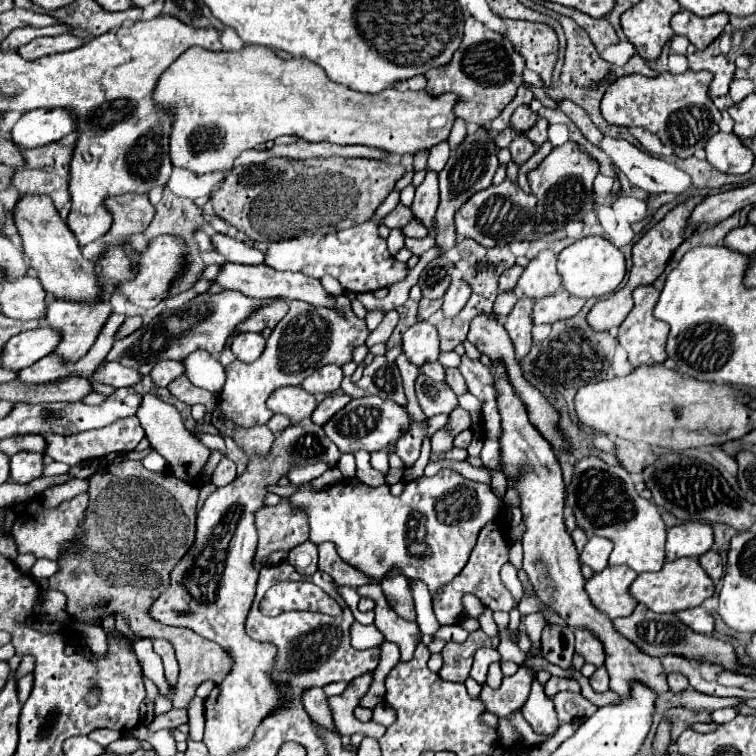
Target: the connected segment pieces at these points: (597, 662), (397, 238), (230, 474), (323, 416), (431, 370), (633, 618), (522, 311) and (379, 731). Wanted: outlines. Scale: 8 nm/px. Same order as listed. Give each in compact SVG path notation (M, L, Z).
M575 630L575 652L579 652L585 662L593 666L603 666L605 662L605 652L601 648L601 642L595 636L589 636L589 632L579 632Z
M391 230L391 234L389 234L389 238L387 238L387 244L389 244L389 252L395 256L403 246L405 246L405 242L403 242L403 234L401 234L401 230Z
M223 458L219 462L219 466L215 468L213 476L211 476L211 482L215 486L225 486L229 482L233 482L233 478L237 478L237 472L235 472L235 462L231 462L229 458Z
M333 394L333 396L325 398L325 400L317 406L317 410L313 412L313 416L311 416L313 424L317 424L317 426L325 426L325 422L329 422L331 416L337 414L349 400L351 400L351 398L349 398L347 394L343 394L343 396L335 396L335 394Z
M433 362L433 364L425 364L421 368L423 374L427 374L431 380L435 382L445 382L445 366L441 366L439 362Z
M637 604L637 608L633 610L631 616L615 618L613 628L617 628L617 632L621 636L629 638L633 644L637 644L649 656L661 658L665 654L679 654L679 656L685 656L691 660L711 660L715 664L721 664L725 670L737 670L735 652L729 642L723 642L713 636L709 638L709 636L703 636L703 634L697 634L697 632L685 628L685 624L681 624L675 618L675 614L655 614L653 610L645 608L643 604Z
M521 298L515 304L515 308L511 310L511 314L505 318L505 324L503 324L513 346L515 346L517 360L521 360L531 348L531 328L533 328L531 310L533 310L533 304L535 304L535 300Z
M373 672L363 674L359 678L353 678L343 694L331 696L329 698L329 708L333 714L333 724L341 736L353 736L353 734L363 734L371 738L381 738L385 734L385 726L369 720L369 722L359 722L353 716L353 708L359 704L361 696L365 690L369 690L373 682Z

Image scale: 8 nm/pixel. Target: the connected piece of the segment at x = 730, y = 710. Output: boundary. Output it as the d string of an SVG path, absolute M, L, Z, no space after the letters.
M726 707L715 710L712 713L711 721L714 723L725 723L733 720L738 715L734 707Z

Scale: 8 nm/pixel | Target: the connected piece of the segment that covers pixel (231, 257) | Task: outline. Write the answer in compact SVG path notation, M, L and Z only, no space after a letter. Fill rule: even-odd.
M213 234L211 242L213 242L213 248L225 260L235 262L235 264L261 264L265 260L265 254L261 250L251 248L249 244L235 240L231 236L225 236L225 234Z

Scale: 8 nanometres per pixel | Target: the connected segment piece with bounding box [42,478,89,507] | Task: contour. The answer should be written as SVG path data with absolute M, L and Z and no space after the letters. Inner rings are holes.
M74 478L73 480L62 485L46 489L42 493L42 502L45 506L56 507L64 501L70 500L75 496L88 490L87 480Z

